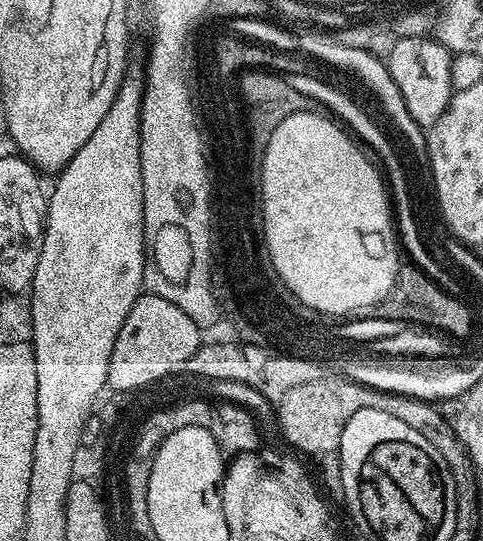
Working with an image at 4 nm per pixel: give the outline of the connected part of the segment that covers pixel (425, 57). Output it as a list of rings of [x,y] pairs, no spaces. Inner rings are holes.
[[[434,37],[397,38],[393,52],[386,60],[386,66],[401,90],[405,106],[413,120],[424,128],[430,128],[445,112],[451,103],[453,85],[451,86],[451,61],[453,55]]]

